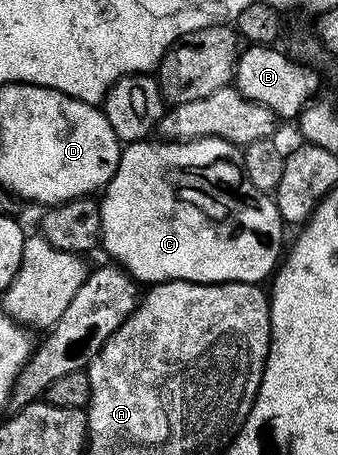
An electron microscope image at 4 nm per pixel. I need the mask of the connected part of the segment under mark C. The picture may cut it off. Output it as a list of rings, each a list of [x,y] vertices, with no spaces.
[[[206,136],[205,138],[201,138],[200,140],[180,140],[178,142],[159,142],[163,144],[151,144],[152,141],[150,139],[145,140],[136,140],[134,142],[128,143],[126,147],[120,151],[119,154],[119,165],[117,166],[117,174],[113,174],[113,178],[110,182],[107,183],[106,188],[102,189],[101,197],[103,196],[103,200],[100,199],[98,201],[99,205],[99,217],[101,218],[101,230],[99,231],[99,239],[101,241],[102,251],[107,251],[112,261],[118,267],[122,268],[124,272],[128,272],[131,276],[131,279],[138,282],[143,286],[150,286],[152,284],[164,284],[167,280],[184,280],[185,282],[193,282],[194,284],[228,284],[229,282],[245,282],[246,284],[257,284],[262,285],[264,283],[263,279],[270,277],[272,273],[278,269],[281,263],[281,257],[285,252],[285,240],[283,244],[283,231],[285,231],[285,225],[283,223],[283,219],[281,218],[281,214],[277,210],[277,206],[275,205],[274,199],[266,192],[260,192],[255,189],[253,185],[246,179],[243,173],[243,169],[241,167],[240,161],[237,159],[237,148],[236,145],[231,144],[227,140],[222,140],[221,138],[213,138],[212,136]]]

